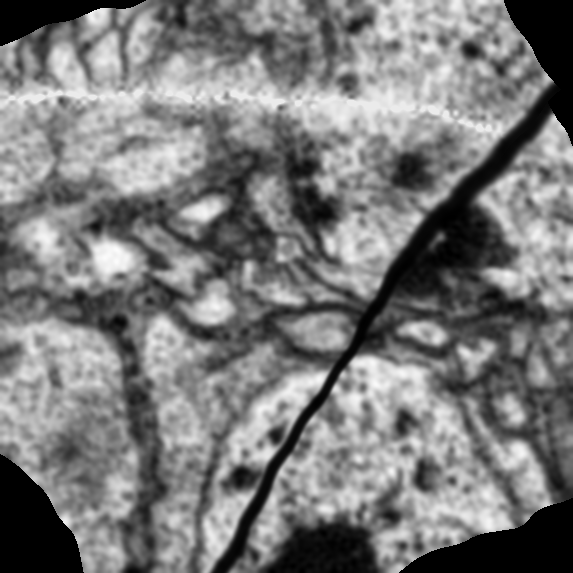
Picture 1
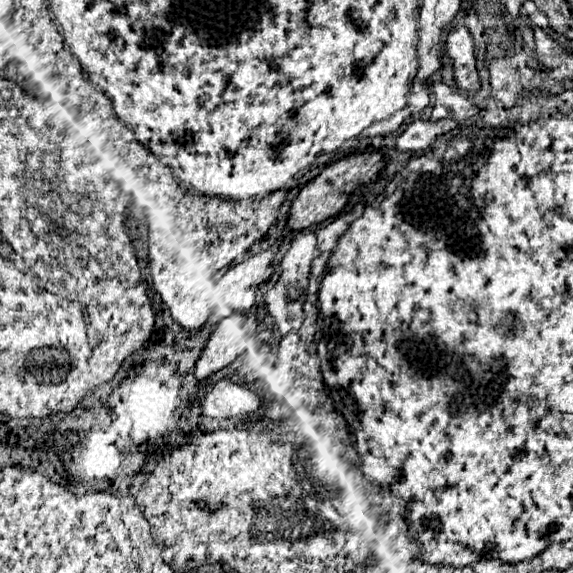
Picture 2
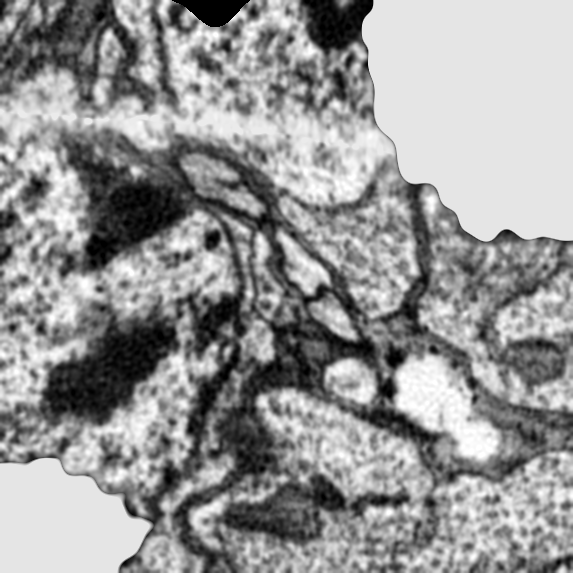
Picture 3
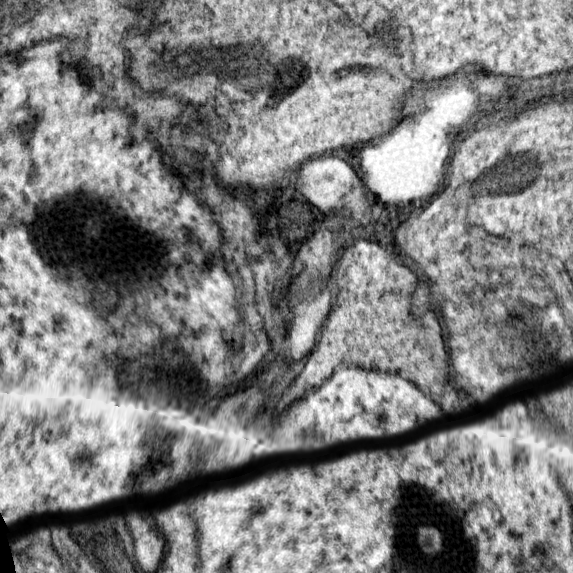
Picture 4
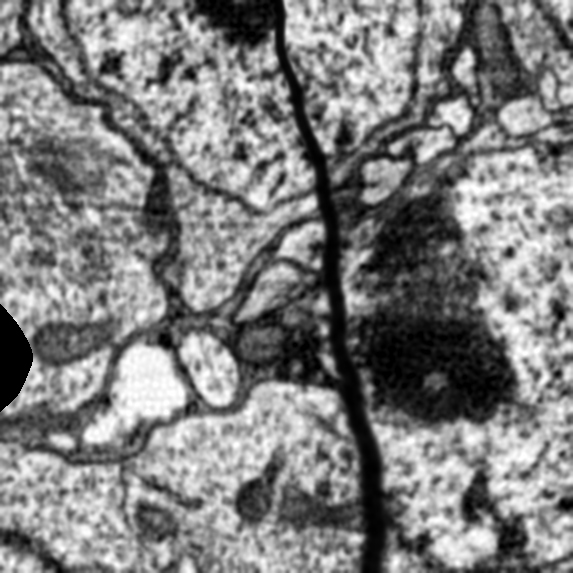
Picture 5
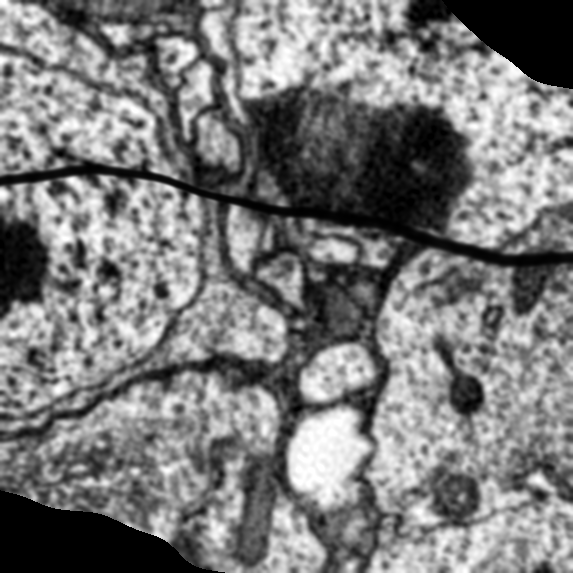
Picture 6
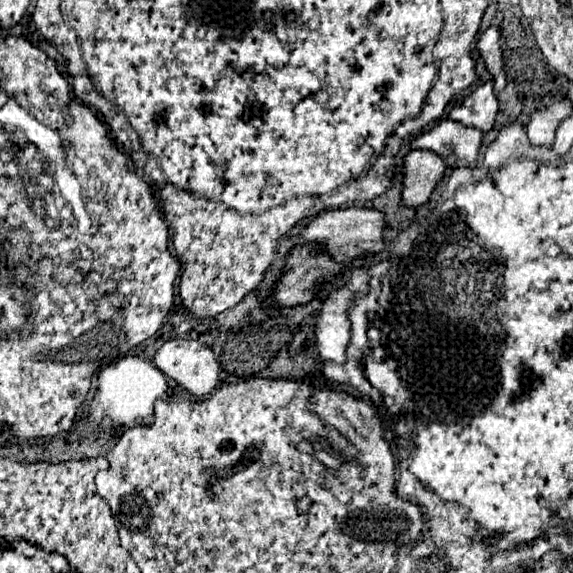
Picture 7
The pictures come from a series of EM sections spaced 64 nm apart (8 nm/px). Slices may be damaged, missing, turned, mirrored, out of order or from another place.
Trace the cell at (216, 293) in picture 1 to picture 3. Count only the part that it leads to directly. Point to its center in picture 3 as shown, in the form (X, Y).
(304, 272)

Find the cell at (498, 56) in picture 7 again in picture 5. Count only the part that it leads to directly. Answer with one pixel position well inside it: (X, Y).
(462, 68)

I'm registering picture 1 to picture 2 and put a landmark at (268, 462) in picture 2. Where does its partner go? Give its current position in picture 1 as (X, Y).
(201, 154)

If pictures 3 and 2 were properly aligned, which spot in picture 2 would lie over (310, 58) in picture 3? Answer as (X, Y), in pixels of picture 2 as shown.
(257, 53)

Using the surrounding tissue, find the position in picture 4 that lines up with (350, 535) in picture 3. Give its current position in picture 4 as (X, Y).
(305, 42)

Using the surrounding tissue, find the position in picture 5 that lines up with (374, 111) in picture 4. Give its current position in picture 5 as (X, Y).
(173, 448)

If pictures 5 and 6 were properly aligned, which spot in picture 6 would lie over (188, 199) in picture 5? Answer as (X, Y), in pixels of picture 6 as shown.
(167, 356)

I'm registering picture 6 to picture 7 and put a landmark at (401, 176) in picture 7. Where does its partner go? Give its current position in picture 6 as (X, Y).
(213, 156)

